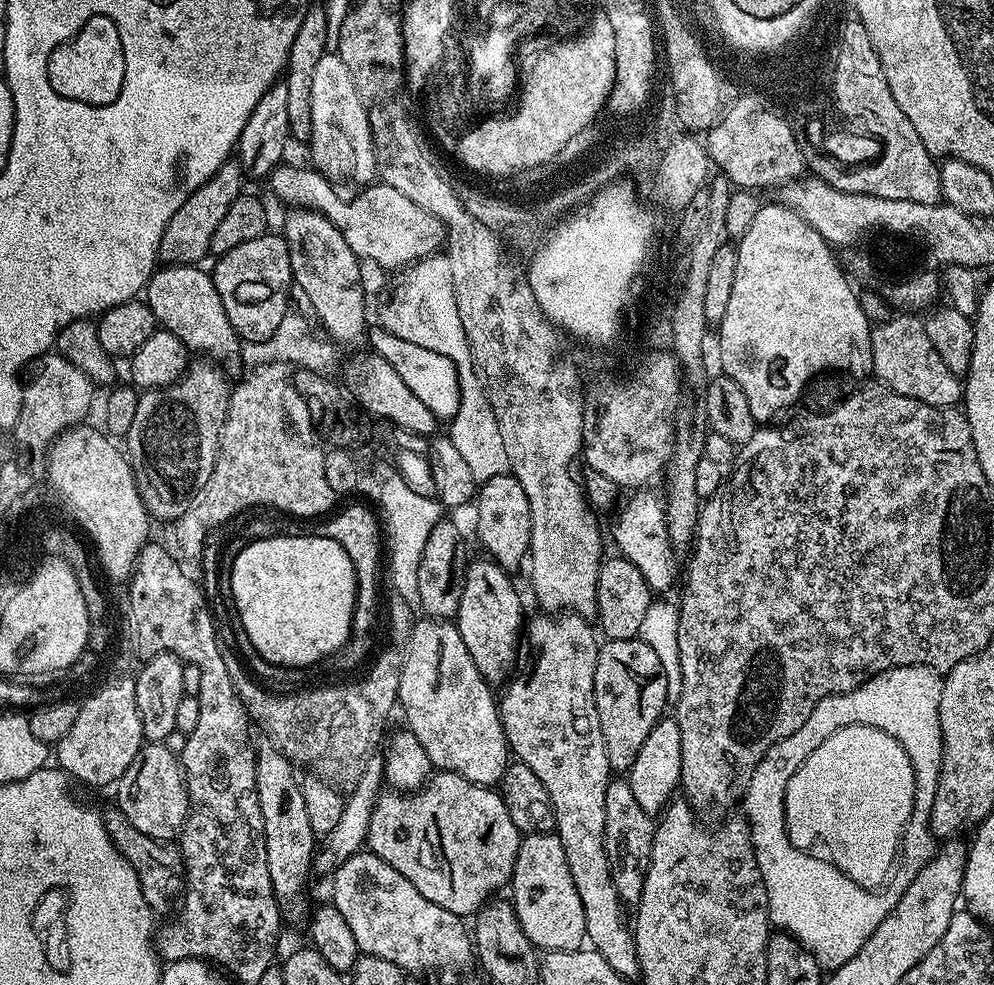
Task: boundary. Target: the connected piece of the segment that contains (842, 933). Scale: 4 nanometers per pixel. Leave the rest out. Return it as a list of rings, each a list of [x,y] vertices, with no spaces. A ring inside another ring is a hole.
[[[898,666],[897,668],[887,668],[876,676],[868,677],[860,687],[855,688],[852,692],[838,692],[835,696],[827,696],[825,700],[818,702],[818,706],[814,706],[810,718],[806,718],[806,722],[802,722],[798,731],[766,750],[762,762],[758,762],[758,766],[750,778],[750,786],[744,791],[742,816],[748,822],[748,833],[752,839],[754,854],[758,858],[758,870],[762,874],[766,886],[768,919],[777,929],[795,937],[818,961],[821,969],[840,968],[865,945],[866,940],[874,934],[874,930],[878,930],[878,926],[882,926],[886,914],[890,914],[890,910],[894,910],[894,906],[900,901],[900,896],[910,886],[910,882],[914,882],[916,875],[930,863],[938,851],[938,840],[930,827],[930,821],[932,819],[932,804],[938,794],[938,782],[942,774],[942,758],[944,757],[942,726],[940,725],[943,685],[944,676],[934,668]],[[911,814],[912,821],[909,822],[908,833],[904,836],[904,862],[898,862],[896,854]],[[883,880],[885,888],[889,890],[885,896],[879,896],[876,892],[867,892],[863,888],[863,886],[866,888],[878,886]]]

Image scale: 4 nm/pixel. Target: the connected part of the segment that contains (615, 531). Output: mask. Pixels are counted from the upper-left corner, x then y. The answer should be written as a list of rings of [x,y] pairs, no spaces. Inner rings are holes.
[[[640,490],[632,496],[615,513],[616,521],[612,524],[612,540],[616,543],[615,551],[625,556],[638,570],[653,590],[668,588],[676,576],[677,549],[673,548],[672,540],[668,537],[668,523],[664,513],[665,501],[660,500],[652,490]],[[621,511],[621,512],[620,512]],[[620,512],[620,513],[619,513]]]

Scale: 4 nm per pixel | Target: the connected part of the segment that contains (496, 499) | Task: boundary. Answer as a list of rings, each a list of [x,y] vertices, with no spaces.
[[[514,475],[490,478],[481,483],[478,495],[474,500],[476,508],[476,536],[485,548],[487,555],[495,560],[501,568],[513,570],[520,563],[525,563],[532,543],[530,542],[530,502],[526,498],[526,490],[522,490],[522,482]]]

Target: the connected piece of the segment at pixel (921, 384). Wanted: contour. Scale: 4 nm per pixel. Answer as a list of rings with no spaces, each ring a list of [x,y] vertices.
[[[896,314],[872,330],[872,370],[875,379],[889,392],[926,402],[935,408],[950,408],[962,400],[962,380],[942,362],[942,354],[934,350],[926,335],[924,321],[916,314]]]

